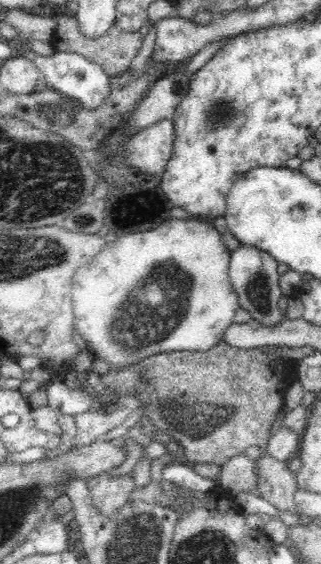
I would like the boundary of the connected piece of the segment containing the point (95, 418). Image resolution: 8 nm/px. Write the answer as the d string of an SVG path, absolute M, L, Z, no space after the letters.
M134 394L121 396L116 402L117 408L106 414L104 410L95 408L84 414L77 414L74 421L77 434L71 442L71 449L80 448L83 445L91 444L110 430L122 425L129 418L133 410L140 406L139 399Z

